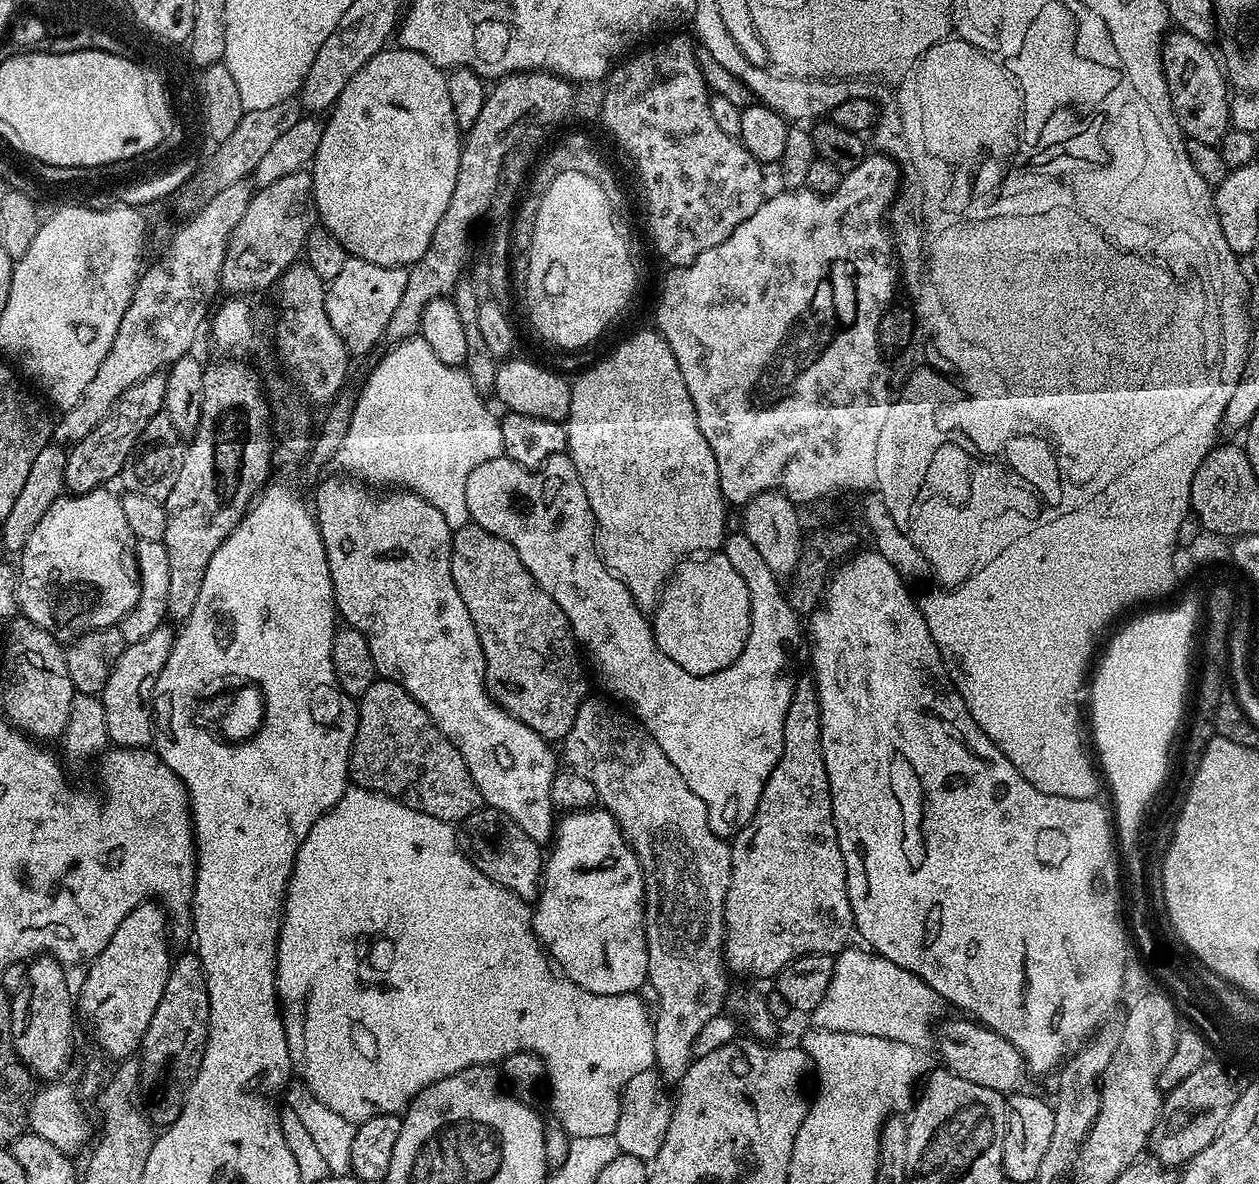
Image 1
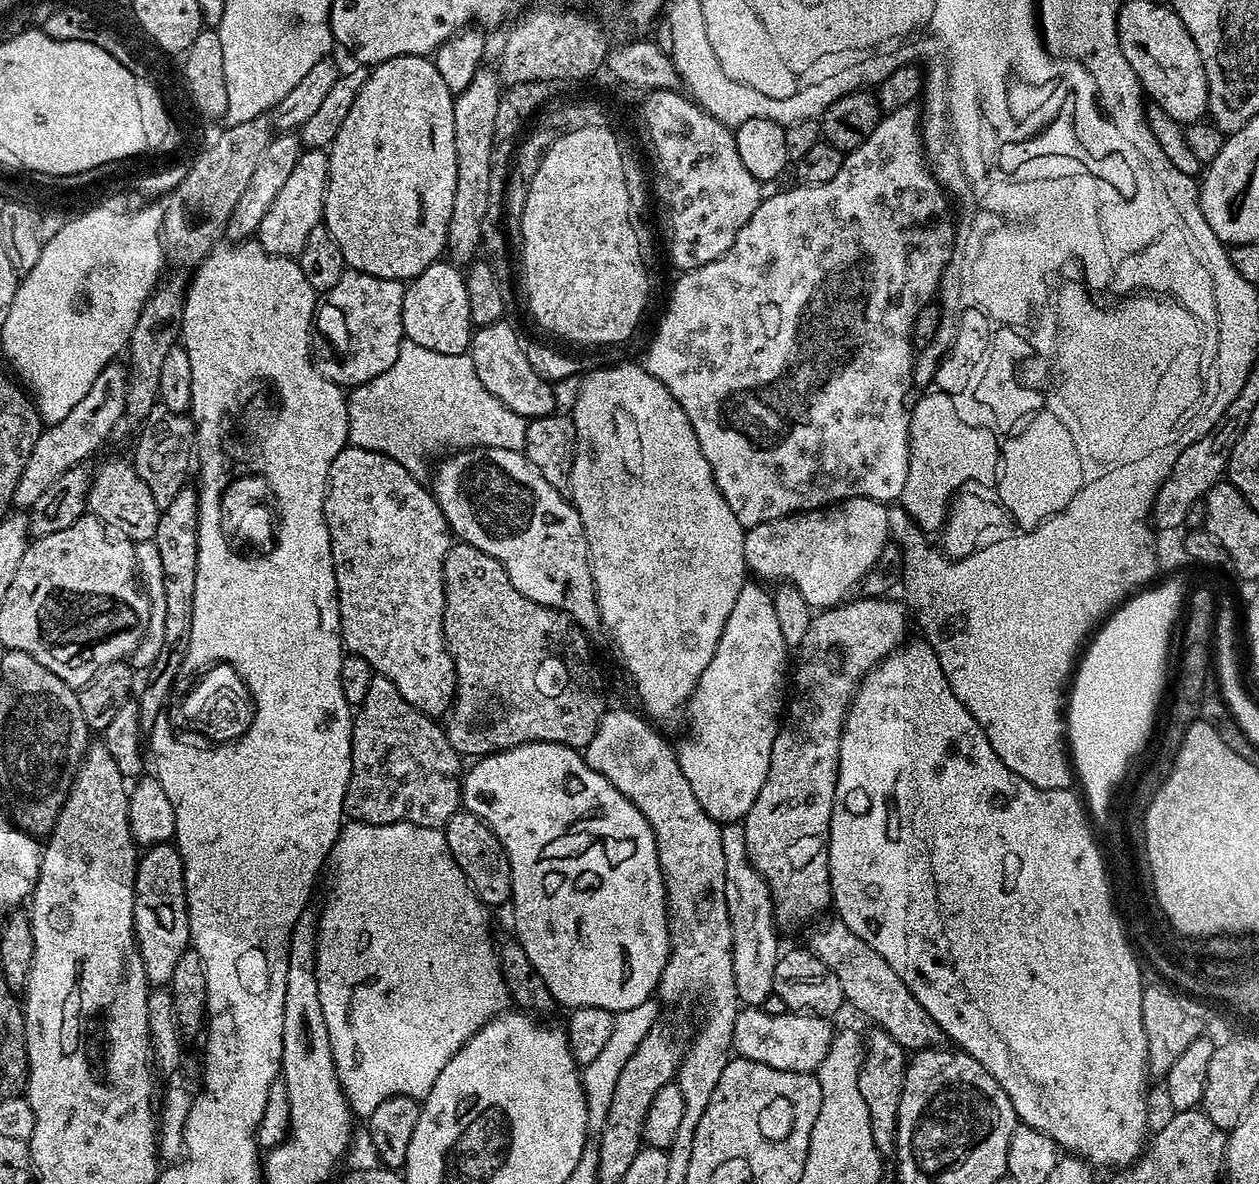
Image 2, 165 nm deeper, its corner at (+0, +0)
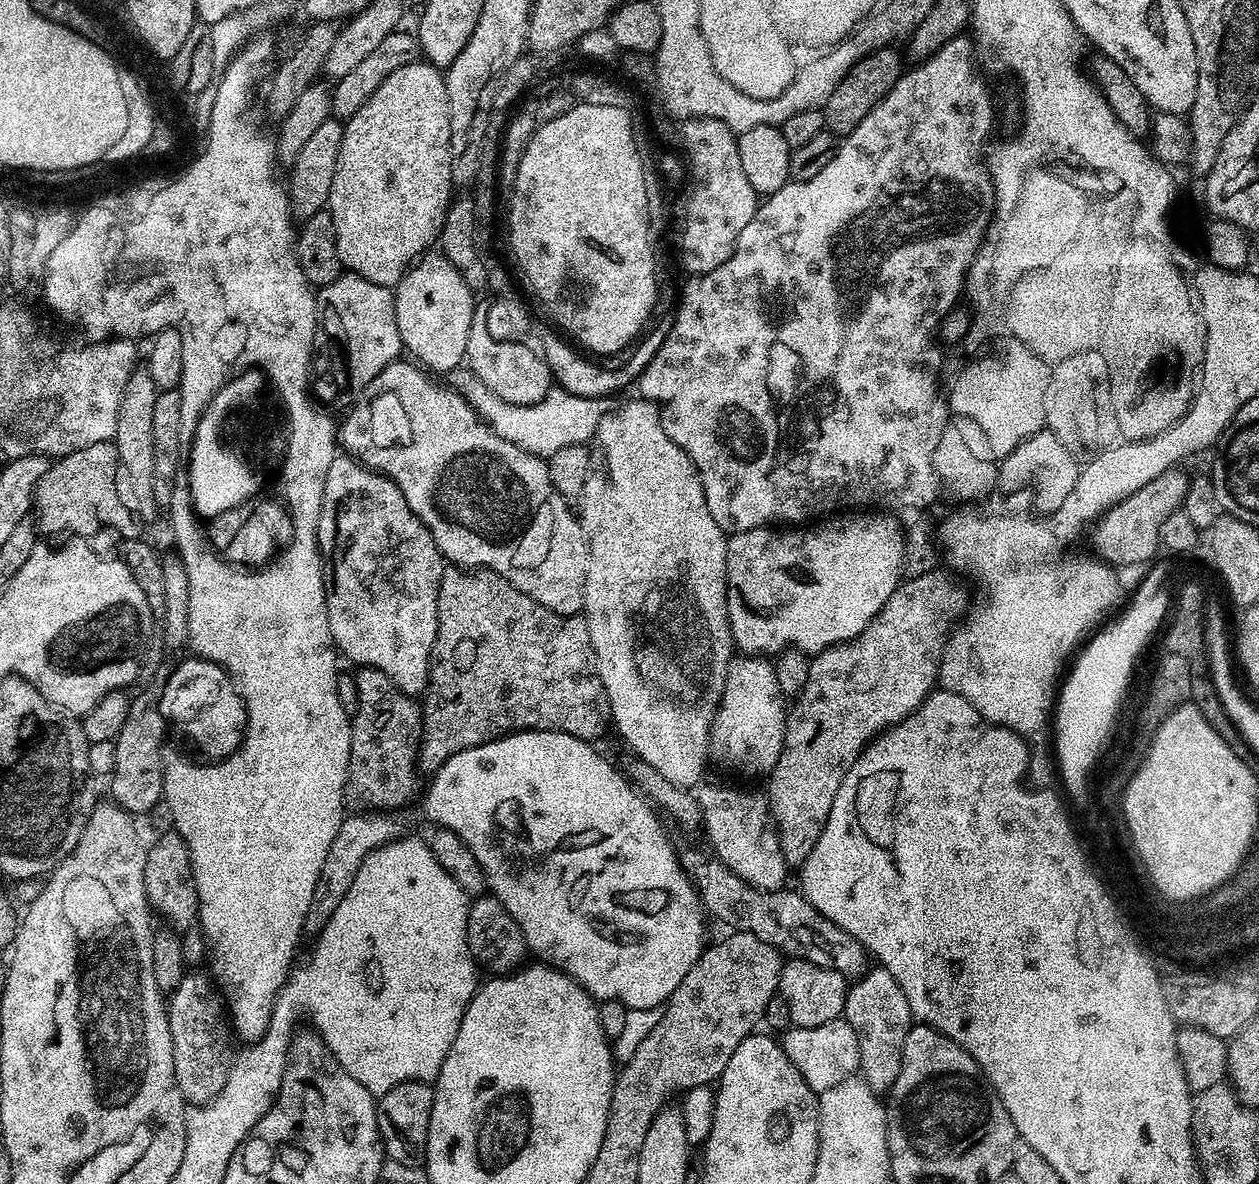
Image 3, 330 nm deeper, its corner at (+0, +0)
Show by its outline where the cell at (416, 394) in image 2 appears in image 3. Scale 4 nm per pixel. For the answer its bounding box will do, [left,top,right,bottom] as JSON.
[451,370,610,458]

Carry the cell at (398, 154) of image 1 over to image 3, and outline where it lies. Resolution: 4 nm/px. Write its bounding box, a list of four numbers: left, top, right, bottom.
[327,62,454,289]

